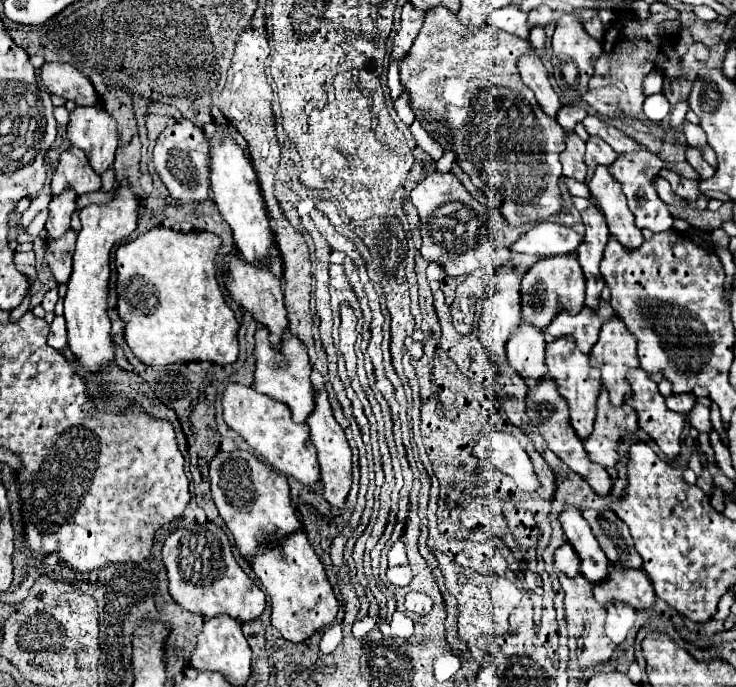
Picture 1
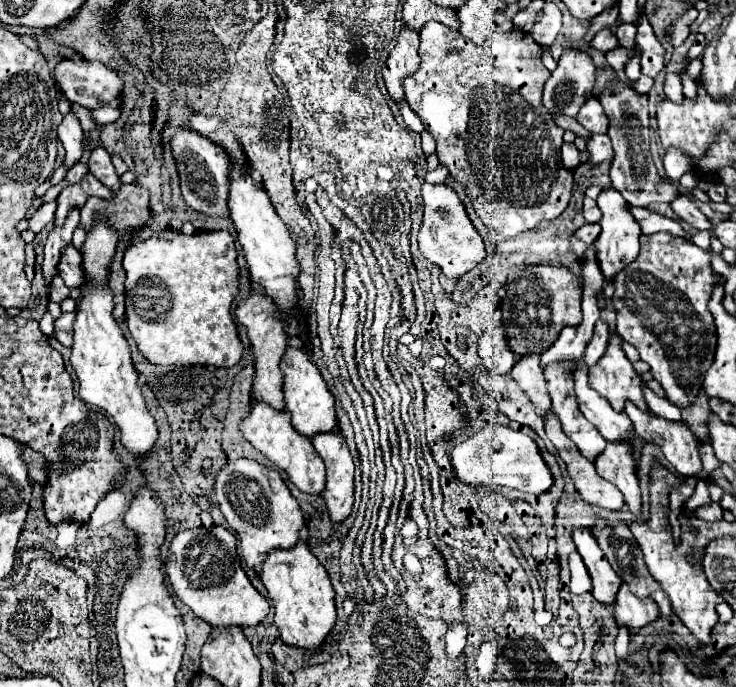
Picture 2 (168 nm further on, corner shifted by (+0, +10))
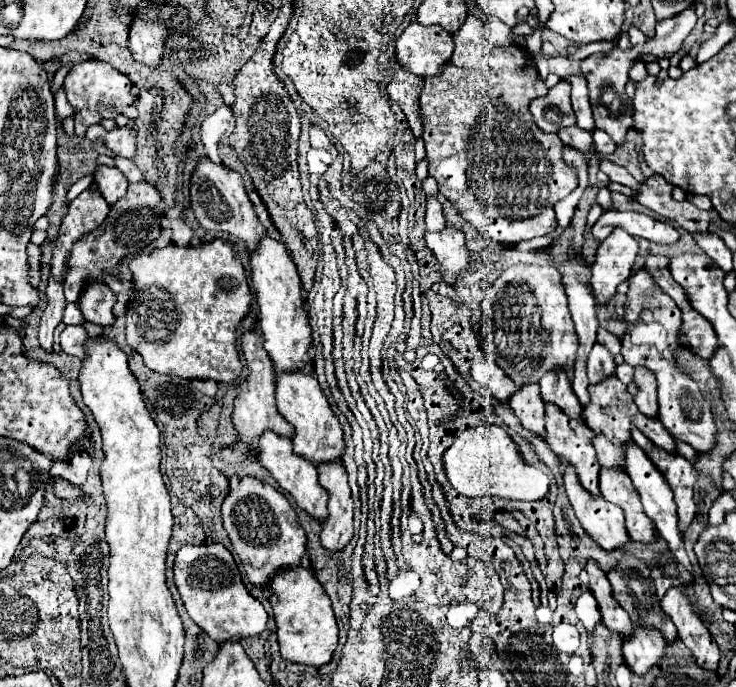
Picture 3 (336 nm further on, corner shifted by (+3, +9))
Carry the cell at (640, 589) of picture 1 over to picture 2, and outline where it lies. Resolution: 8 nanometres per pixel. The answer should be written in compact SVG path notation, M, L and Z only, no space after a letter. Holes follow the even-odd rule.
M626 584L620 586L620 592L616 594L616 604L612 604L614 618L618 624L626 626L628 630L640 630L650 620L658 616L658 606L654 600L640 600L630 592Z

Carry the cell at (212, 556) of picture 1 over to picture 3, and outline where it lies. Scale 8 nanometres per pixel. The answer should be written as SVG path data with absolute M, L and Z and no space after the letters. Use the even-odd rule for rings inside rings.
M221 543L181 547L173 571L175 585L189 617L219 645L227 641L241 641L245 637L257 637L265 629L267 611L255 597L249 595L231 553Z

